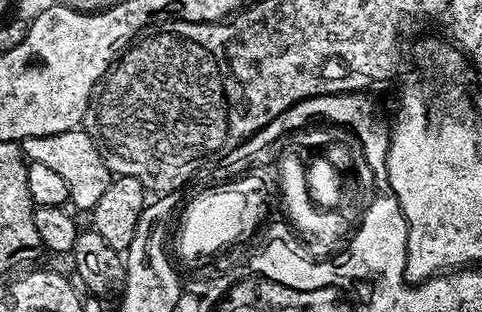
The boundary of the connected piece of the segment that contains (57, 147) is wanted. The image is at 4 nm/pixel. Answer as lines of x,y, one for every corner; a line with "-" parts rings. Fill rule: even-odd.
83,128
62,131
58,135
42,135
41,137
28,137
22,142
25,158
29,162
37,161
50,167
66,182
68,188
68,200
74,206
91,211
102,199
102,193
106,191
108,184
114,179
104,165
104,157
92,141
89,133

